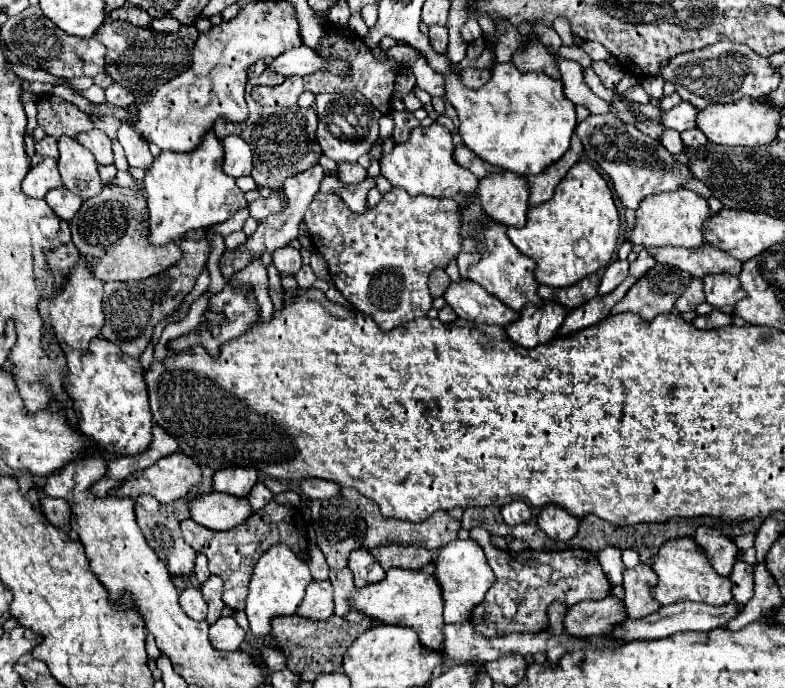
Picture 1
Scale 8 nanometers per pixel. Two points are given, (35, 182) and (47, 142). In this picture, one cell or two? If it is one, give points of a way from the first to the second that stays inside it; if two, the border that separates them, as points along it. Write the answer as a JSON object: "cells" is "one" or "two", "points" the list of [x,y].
{"cells":"two","points":[[31,166],[39,165],[40,163],[43,163],[47,158],[54,158],[58,160]]}

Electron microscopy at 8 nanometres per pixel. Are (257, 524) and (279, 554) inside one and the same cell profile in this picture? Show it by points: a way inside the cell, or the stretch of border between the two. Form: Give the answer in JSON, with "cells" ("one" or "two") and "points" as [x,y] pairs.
{"cells":"two","points":[[254,567],[258,559],[272,545],[283,542],[289,545],[289,548],[292,548],[292,551],[297,553],[298,557],[301,557],[306,562]]}

